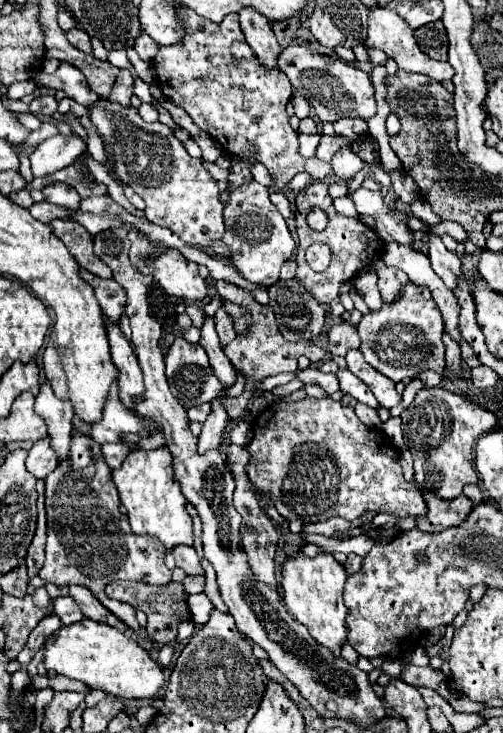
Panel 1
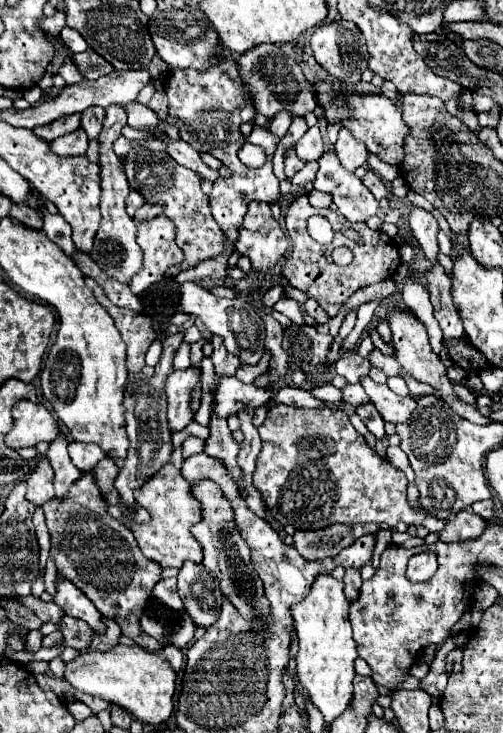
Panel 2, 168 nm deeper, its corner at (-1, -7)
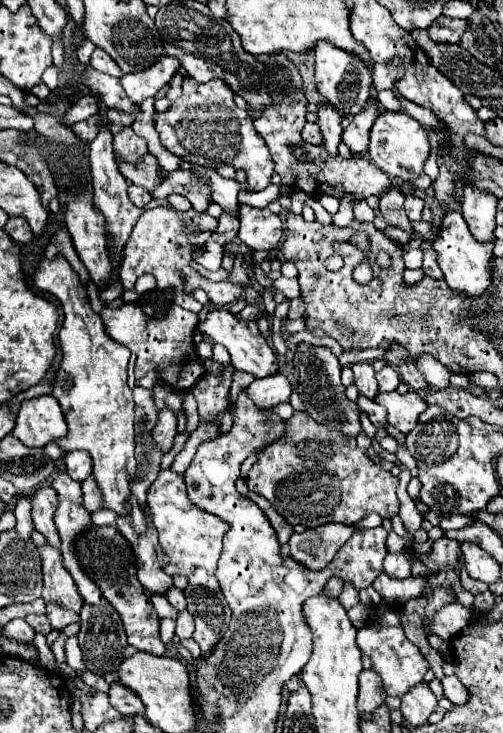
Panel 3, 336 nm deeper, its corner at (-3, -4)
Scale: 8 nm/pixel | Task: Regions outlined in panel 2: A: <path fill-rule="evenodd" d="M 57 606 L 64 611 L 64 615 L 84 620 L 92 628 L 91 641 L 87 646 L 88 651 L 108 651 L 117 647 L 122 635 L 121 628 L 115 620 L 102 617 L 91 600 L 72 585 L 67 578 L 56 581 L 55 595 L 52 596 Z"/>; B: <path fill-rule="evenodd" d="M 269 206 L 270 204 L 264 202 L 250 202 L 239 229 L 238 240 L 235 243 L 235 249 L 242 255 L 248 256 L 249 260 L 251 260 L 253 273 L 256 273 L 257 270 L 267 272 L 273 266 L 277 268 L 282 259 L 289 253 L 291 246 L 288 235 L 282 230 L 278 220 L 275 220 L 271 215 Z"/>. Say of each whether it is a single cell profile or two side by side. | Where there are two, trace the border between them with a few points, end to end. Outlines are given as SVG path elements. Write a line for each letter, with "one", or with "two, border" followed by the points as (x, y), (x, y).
A: two, border (101, 616), (100, 621), (105, 626), (103, 632), (92, 631)
B: one

